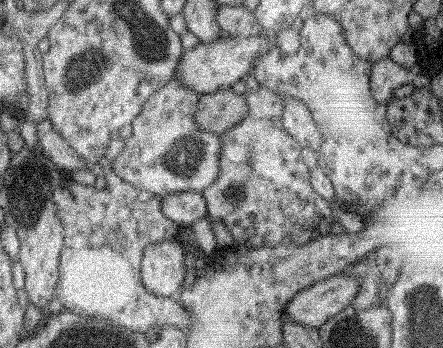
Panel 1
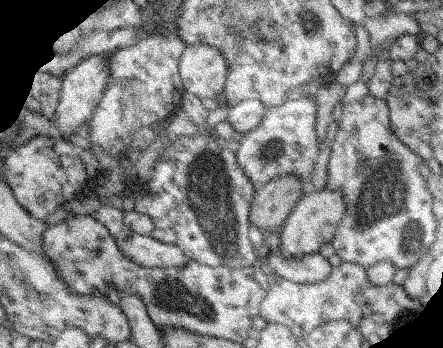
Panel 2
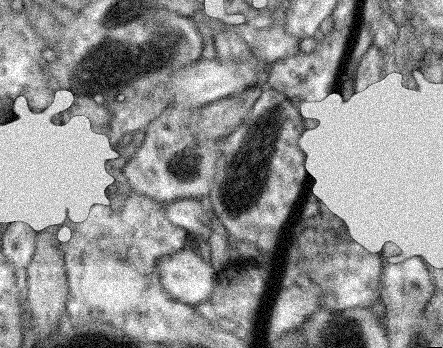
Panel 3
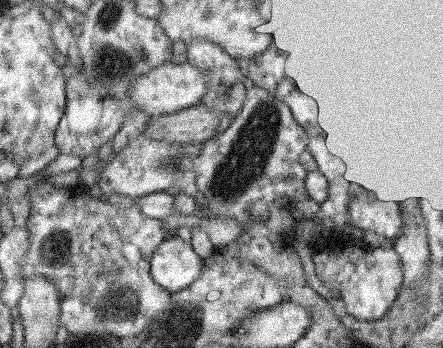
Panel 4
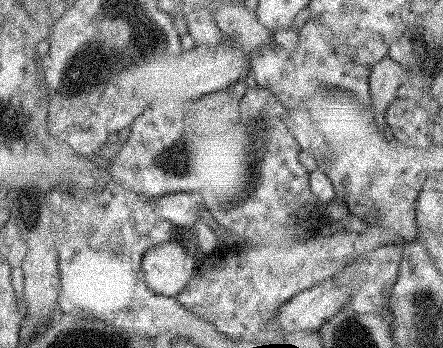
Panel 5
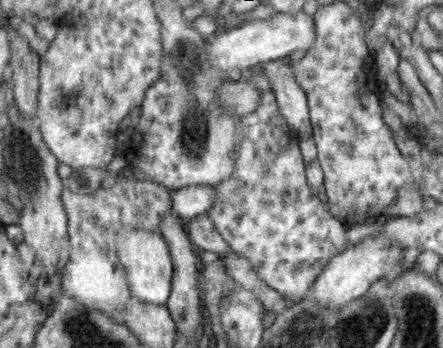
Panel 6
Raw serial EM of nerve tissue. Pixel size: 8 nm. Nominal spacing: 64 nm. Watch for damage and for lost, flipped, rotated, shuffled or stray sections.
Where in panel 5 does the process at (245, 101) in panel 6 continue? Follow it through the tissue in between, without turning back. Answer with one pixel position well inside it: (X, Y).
(213, 115)

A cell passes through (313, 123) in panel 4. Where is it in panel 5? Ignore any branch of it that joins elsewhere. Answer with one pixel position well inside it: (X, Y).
(380, 181)

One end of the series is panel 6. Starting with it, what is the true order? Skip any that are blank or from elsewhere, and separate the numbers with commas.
6, 1, 5, 3, 2, 4

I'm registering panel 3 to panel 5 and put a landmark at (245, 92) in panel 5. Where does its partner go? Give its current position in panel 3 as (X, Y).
(261, 94)

